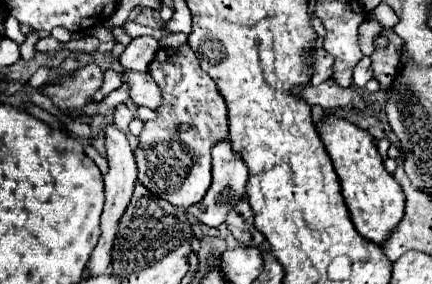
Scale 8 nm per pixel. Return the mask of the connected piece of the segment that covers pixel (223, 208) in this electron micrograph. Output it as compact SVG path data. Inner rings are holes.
M218 142L212 148L212 184L206 192L206 196L202 198L202 202L190 206L186 212L192 214L194 218L198 218L202 224L206 226L220 226L226 220L226 214L234 208L234 204L244 198L244 188L248 182L248 168L244 164L244 160L232 152L232 144L230 142Z

